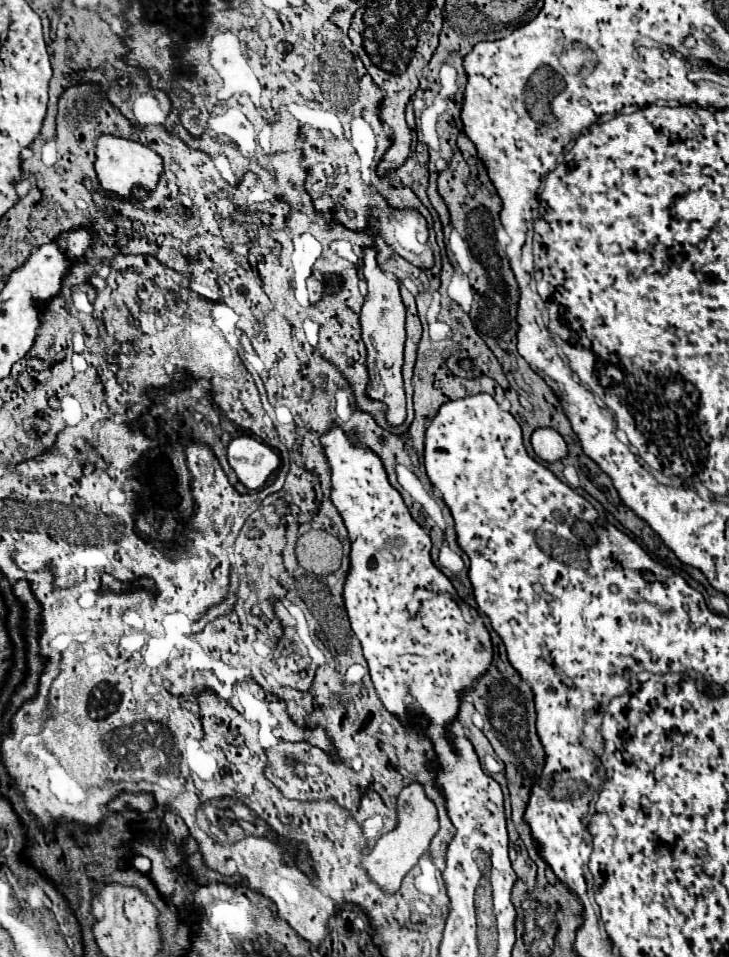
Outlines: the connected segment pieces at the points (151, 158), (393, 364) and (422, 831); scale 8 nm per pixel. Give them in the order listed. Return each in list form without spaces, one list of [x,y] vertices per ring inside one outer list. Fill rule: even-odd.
[[[101,134],[95,146],[95,172],[101,190],[115,194],[121,200],[133,198],[133,188],[141,188],[145,192],[153,192],[163,174],[163,158],[151,150],[149,146],[123,138],[119,134]]]
[[[367,246],[363,250],[363,274],[367,280],[367,298],[365,306],[361,310],[361,334],[363,342],[367,344],[367,366],[369,366],[369,396],[377,398],[387,404],[387,420],[393,426],[399,426],[405,420],[405,390],[403,390],[403,378],[401,378],[401,366],[403,366],[403,344],[405,344],[405,306],[401,300],[399,286],[401,282],[389,274],[383,272],[377,264],[377,248]]]
[[[409,784],[401,790],[397,798],[397,826],[381,836],[375,848],[361,860],[367,876],[387,894],[395,894],[401,886],[401,878],[419,862],[419,858],[427,852],[433,834],[439,830],[437,810],[433,802],[427,800],[421,784]]]

